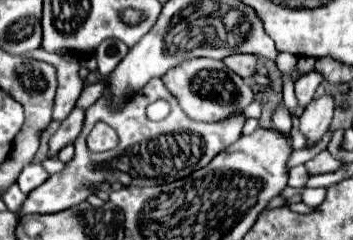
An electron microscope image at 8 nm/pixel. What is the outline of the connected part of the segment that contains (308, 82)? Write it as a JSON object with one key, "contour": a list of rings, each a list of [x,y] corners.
{"contour":[[[315,71],[303,75],[299,81],[295,81],[295,97],[297,97],[297,105],[299,107],[307,107],[313,97],[315,97],[315,89],[317,85],[323,81],[323,77]]]}

